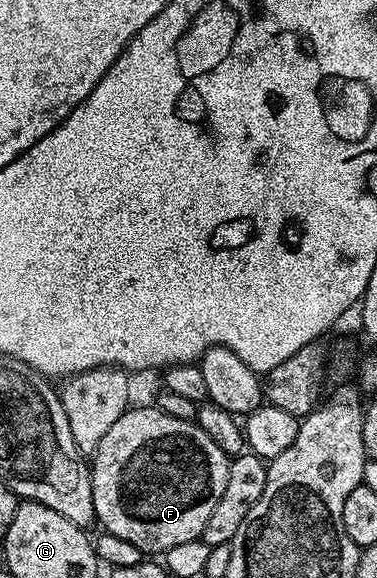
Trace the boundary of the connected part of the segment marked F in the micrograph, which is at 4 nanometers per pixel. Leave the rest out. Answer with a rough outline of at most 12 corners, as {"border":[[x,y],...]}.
{"border":[[132,407],[101,438],[102,531],[162,554],[229,482],[194,419]]}

